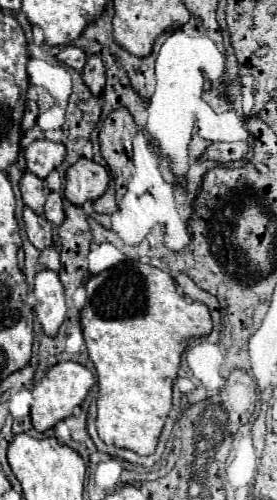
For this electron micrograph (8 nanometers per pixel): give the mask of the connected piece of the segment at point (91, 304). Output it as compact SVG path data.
M129 261L111 267L99 275L91 275L85 283L87 305L81 311L81 329L89 357L97 369L97 433L107 445L131 449L139 455L155 453L159 433L171 411L171 389L179 369L179 359L191 337L211 333L211 315L203 303L187 303L177 293L173 277L147 263Z

